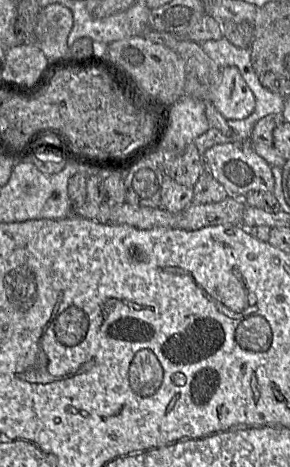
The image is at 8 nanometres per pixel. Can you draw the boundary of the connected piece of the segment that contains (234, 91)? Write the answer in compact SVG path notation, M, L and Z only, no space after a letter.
M235 66L221 69L221 81L214 88L207 89L207 101L221 113L226 120L241 120L252 114L256 106L253 92Z

